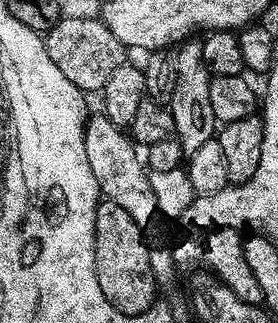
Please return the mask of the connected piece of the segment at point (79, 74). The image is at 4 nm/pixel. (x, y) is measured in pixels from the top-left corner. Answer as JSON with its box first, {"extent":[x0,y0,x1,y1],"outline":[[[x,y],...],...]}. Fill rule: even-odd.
{"extent":[45,16,127,92],"outline":[[[63,16],[54,27],[45,31],[48,56],[52,56],[52,64],[76,84],[84,92],[101,92],[104,84],[108,84],[108,76],[116,72],[127,61],[127,47],[112,34],[110,29],[103,24],[101,17],[70,18]]]}

